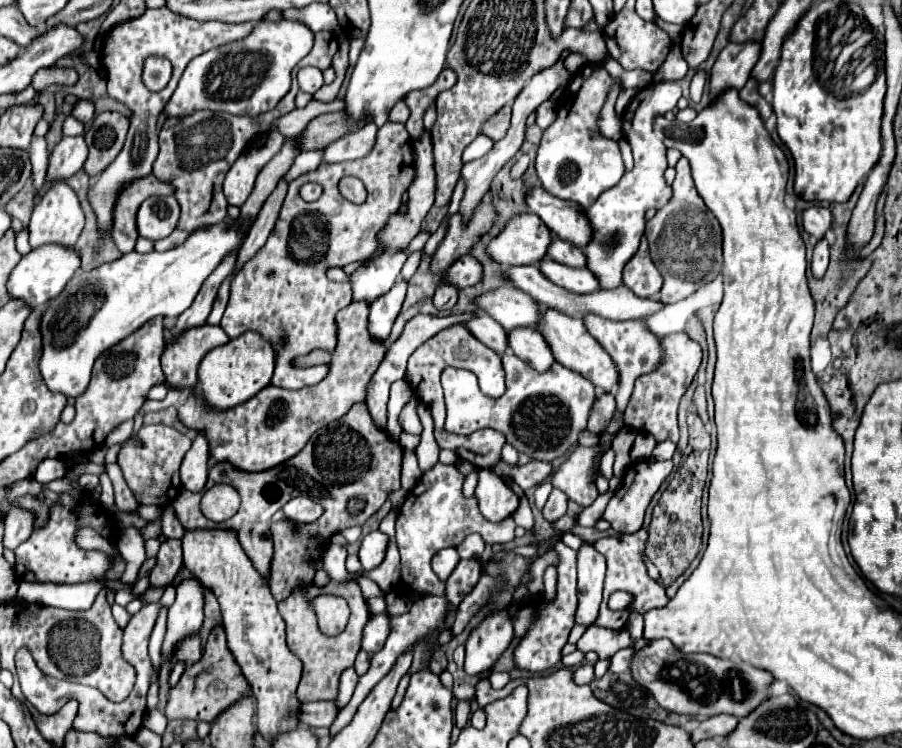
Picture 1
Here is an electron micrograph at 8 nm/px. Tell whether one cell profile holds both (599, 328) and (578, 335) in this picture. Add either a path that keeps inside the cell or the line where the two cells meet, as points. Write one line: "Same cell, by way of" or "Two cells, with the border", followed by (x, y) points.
Two cells, with the border (583, 319), (591, 337), (594, 337), (595, 341), (599, 342), (599, 345), (606, 350), (617, 366), (620, 383), (615, 392)

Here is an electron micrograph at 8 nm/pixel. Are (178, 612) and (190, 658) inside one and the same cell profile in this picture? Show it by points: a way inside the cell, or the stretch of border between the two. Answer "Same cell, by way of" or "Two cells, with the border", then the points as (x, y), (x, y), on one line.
Two cells, with the border (171, 662), (172, 653), (176, 649), (177, 645), (180, 644), (181, 641), (185, 640), (187, 637), (193, 637), (194, 634), (198, 633)

